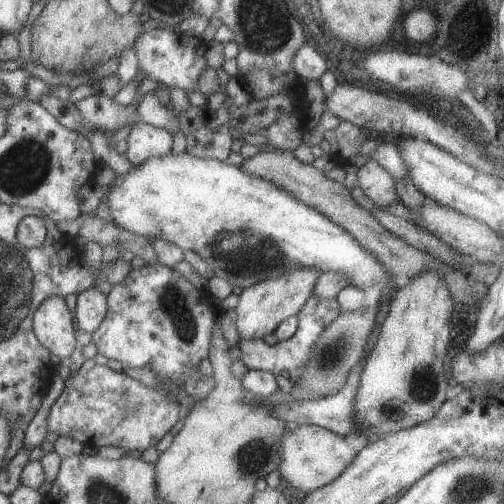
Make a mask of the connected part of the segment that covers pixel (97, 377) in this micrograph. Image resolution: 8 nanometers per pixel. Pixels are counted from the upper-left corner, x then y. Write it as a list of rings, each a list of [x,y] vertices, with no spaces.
[[[86,359],[86,364],[81,369],[72,371],[71,377],[66,381],[64,392],[53,404],[49,427],[51,431],[59,432],[61,436],[71,436],[87,447],[95,445],[99,449],[112,445],[122,447],[125,451],[143,452],[150,446],[156,446],[179,420],[178,411],[181,405],[171,400],[171,395],[164,386],[146,387],[125,372],[119,373],[97,363],[94,359]]]

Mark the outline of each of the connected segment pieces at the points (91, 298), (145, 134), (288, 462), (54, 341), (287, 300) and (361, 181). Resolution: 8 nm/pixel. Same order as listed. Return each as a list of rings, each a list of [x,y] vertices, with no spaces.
[[[100,287],[87,288],[79,297],[76,307],[80,328],[93,333],[109,314],[106,306],[106,296],[100,292]]]
[[[150,123],[135,124],[128,136],[126,156],[133,166],[149,158],[168,154],[172,150],[173,134],[169,130],[155,127]]]
[[[297,425],[282,437],[281,461],[277,470],[302,495],[336,480],[358,454],[345,436],[316,425]]]
[[[50,297],[38,309],[35,330],[41,341],[62,359],[71,362],[74,351],[81,346],[76,338],[74,314],[66,297]]]
[[[296,267],[278,278],[268,279],[243,289],[239,294],[239,303],[236,308],[238,320],[235,323],[239,343],[250,339],[262,339],[267,334],[272,334],[285,318],[297,315],[313,295],[314,287],[321,274],[318,267]]]
[[[368,157],[356,174],[358,177],[357,186],[364,190],[364,194],[376,206],[385,207],[392,202],[399,201],[393,176],[374,159]]]

